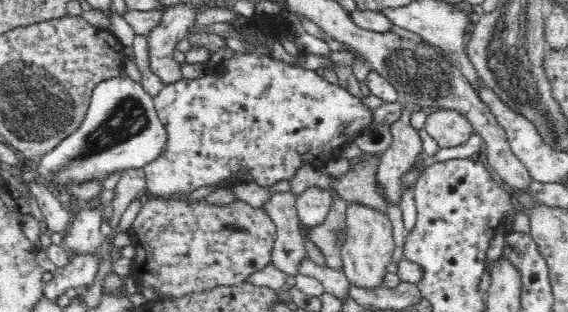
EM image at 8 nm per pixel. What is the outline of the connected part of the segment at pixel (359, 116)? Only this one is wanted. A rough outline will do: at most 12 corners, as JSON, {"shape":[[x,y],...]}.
{"shape":[[258,53],[164,85],[147,195],[270,186],[374,109]]}

